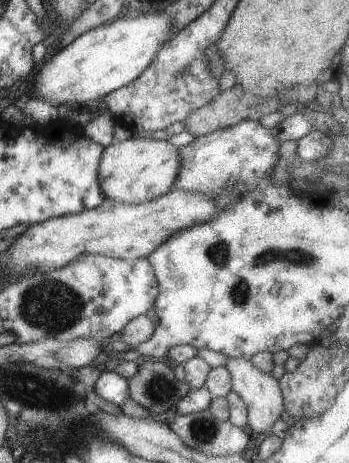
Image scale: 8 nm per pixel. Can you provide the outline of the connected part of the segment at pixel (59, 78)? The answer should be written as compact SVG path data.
M127 10L103 25L87 30L53 54L48 62L38 65L41 70L33 75L31 96L57 107L64 103L85 105L92 100L102 100L113 90L135 80L161 46L173 38L173 20L167 14L141 14Z

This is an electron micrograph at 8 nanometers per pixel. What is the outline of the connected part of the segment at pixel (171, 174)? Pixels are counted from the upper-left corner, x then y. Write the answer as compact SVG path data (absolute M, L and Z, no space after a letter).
M136 138L112 142L103 148L97 166L100 193L115 202L140 204L169 191L179 170L178 149L165 140Z

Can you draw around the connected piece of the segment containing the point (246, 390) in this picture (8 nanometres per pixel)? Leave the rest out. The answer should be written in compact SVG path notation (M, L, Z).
M227 356L223 366L229 372L230 391L241 398L241 402L245 404L247 410L246 424L251 427L256 438L263 437L265 433L270 432L275 420L285 416L284 390L279 386L279 381L275 380L271 374L265 374L255 368L249 358L245 358L245 356Z

